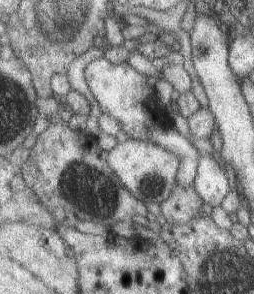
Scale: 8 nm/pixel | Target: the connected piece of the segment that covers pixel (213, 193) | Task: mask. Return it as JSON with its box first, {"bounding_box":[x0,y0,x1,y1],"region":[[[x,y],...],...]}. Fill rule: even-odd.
{"bounding_box":[195,154,235,207],"region":[[[203,154],[195,187],[205,203],[223,207],[227,197],[235,189],[233,179],[232,172],[222,161],[217,161],[211,154]]]}

